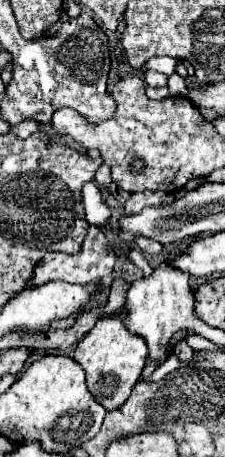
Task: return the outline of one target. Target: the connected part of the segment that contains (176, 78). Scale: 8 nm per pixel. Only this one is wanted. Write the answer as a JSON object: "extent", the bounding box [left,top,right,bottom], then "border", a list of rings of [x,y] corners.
{"extent":[167,74,189,96],"border":[[[171,74],[171,76],[169,76],[167,88],[169,88],[171,96],[187,96],[187,94],[189,94],[189,88],[185,86],[185,80],[183,80],[179,74]]]}

